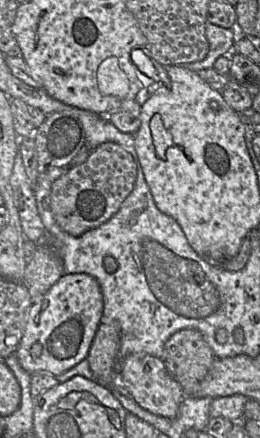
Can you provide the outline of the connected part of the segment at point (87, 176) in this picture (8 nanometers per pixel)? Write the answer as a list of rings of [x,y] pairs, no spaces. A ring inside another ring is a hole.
[[[106,142],[90,152],[83,163],[70,166],[52,184],[50,202],[58,226],[72,236],[97,228],[120,209],[132,192],[137,168],[132,155],[114,142]]]

